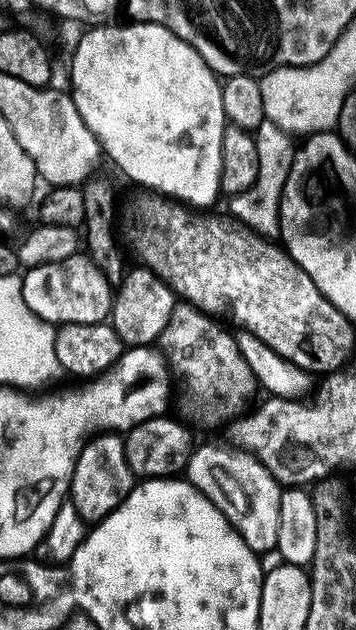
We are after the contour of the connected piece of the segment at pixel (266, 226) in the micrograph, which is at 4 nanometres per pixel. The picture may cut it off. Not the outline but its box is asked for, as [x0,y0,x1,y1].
[230,119,297,238]

